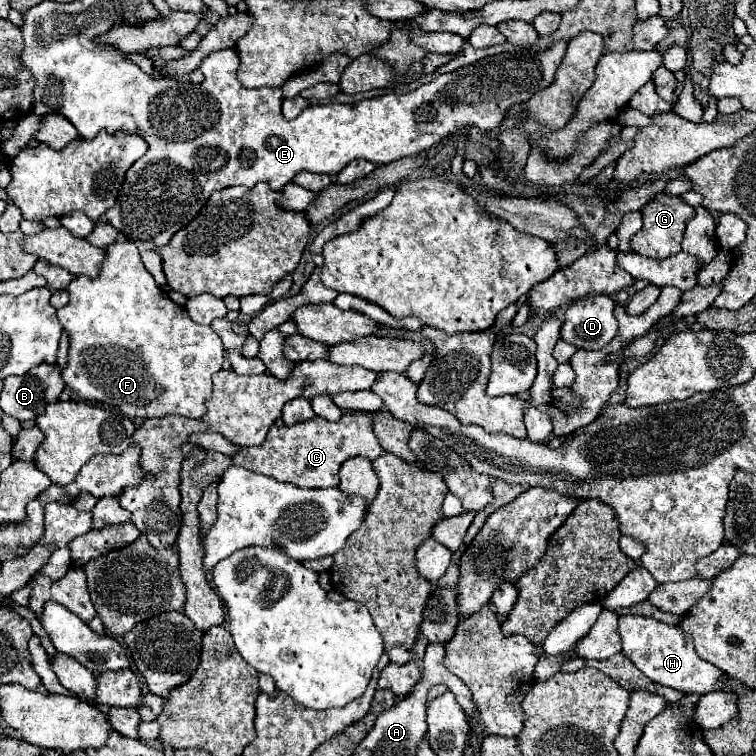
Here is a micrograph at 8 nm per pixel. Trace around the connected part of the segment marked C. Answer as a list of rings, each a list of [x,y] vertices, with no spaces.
[[[348,412],[338,422],[328,422],[316,416],[310,422],[300,422],[294,426],[270,426],[262,446],[240,448],[232,462],[300,488],[332,488],[340,484],[338,468],[344,460],[354,456],[374,460],[384,452],[378,436],[374,434],[372,420],[372,412]]]

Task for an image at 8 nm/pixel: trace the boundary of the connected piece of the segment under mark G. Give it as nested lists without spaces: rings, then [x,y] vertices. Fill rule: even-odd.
[[[658,194],[652,202],[648,202],[642,208],[642,218],[644,218],[644,226],[642,230],[634,236],[634,252],[646,258],[654,258],[654,260],[664,260],[672,254],[678,254],[684,230],[686,230],[686,222],[688,218],[694,216],[694,208],[688,206],[686,202],[682,202],[680,198],[668,196],[668,194]]]

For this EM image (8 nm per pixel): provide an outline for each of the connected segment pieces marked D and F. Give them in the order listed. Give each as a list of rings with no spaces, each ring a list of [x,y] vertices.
[[[588,296],[568,306],[560,328],[560,338],[576,348],[600,350],[618,330],[614,300],[610,296]]]
[[[118,240],[108,246],[100,276],[96,280],[78,276],[66,290],[70,302],[58,310],[58,320],[70,334],[68,366],[62,370],[68,388],[88,402],[116,406],[128,418],[158,418],[166,414],[202,418],[206,414],[204,402],[212,394],[212,376],[222,370],[224,362],[222,340],[212,326],[196,324],[184,308],[174,304],[168,294],[156,286],[134,242]]]

